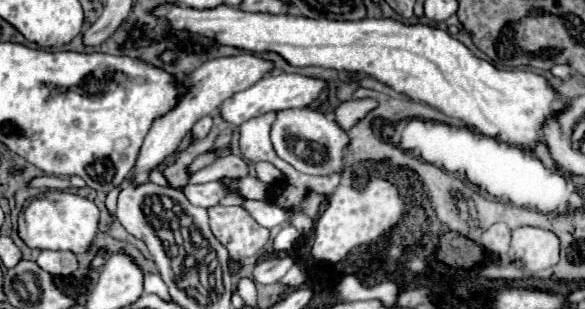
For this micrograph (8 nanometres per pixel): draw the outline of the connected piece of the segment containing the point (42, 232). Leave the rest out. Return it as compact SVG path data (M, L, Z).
M50 190L34 200L22 210L18 218L18 236L30 248L38 250L72 250L76 254L88 250L96 232L98 232L100 212L96 204L88 198L82 198L72 192Z

